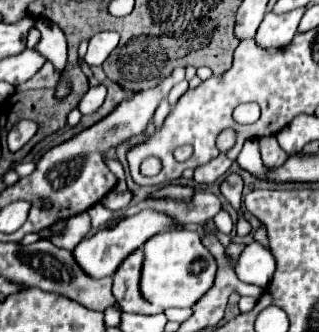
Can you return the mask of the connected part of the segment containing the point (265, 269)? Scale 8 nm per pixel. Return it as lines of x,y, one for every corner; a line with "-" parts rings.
251,243
243,249
239,261
239,277
243,283
253,283
265,289
275,273
275,257
263,245

